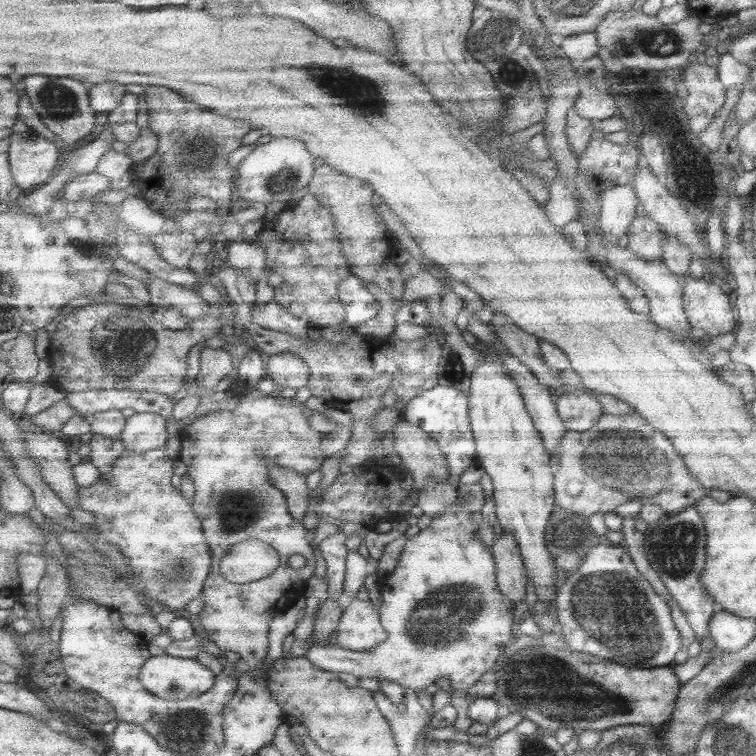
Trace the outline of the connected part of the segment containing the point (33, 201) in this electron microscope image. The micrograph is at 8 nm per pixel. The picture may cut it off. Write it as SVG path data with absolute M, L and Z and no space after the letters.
M101 132L99 136L95 136L93 142L85 144L83 148L65 152L65 158L61 160L61 170L57 172L57 176L51 178L51 182L47 182L45 186L33 190L31 194L23 194L23 196L19 198L19 202L17 202L17 206L21 206L21 210L25 210L25 212L31 214L31 216L43 216L43 218L45 218L45 216L51 216L51 218L57 220L57 222L69 218L71 212L67 212L67 210L71 210L71 208L65 208L65 204L59 200L59 196L61 196L63 190L69 186L69 182L75 180L77 176L85 176L85 174L97 172L101 158L111 150L111 144L113 144L115 140L117 140L117 136L115 136L113 132Z

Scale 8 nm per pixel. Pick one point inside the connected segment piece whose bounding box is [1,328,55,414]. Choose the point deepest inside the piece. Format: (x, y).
(16, 397)

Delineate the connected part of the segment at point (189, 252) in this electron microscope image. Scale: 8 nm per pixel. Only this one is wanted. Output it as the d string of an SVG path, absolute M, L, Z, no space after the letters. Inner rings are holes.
M175 232L175 234L159 234L151 236L151 242L155 242L159 254L175 268L189 268L189 260L193 254L197 254L197 240L189 232Z

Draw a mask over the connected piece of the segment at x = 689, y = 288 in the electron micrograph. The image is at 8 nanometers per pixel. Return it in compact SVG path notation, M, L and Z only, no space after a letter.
M685 276L685 312L699 334L719 336L737 328L731 294L715 280Z

